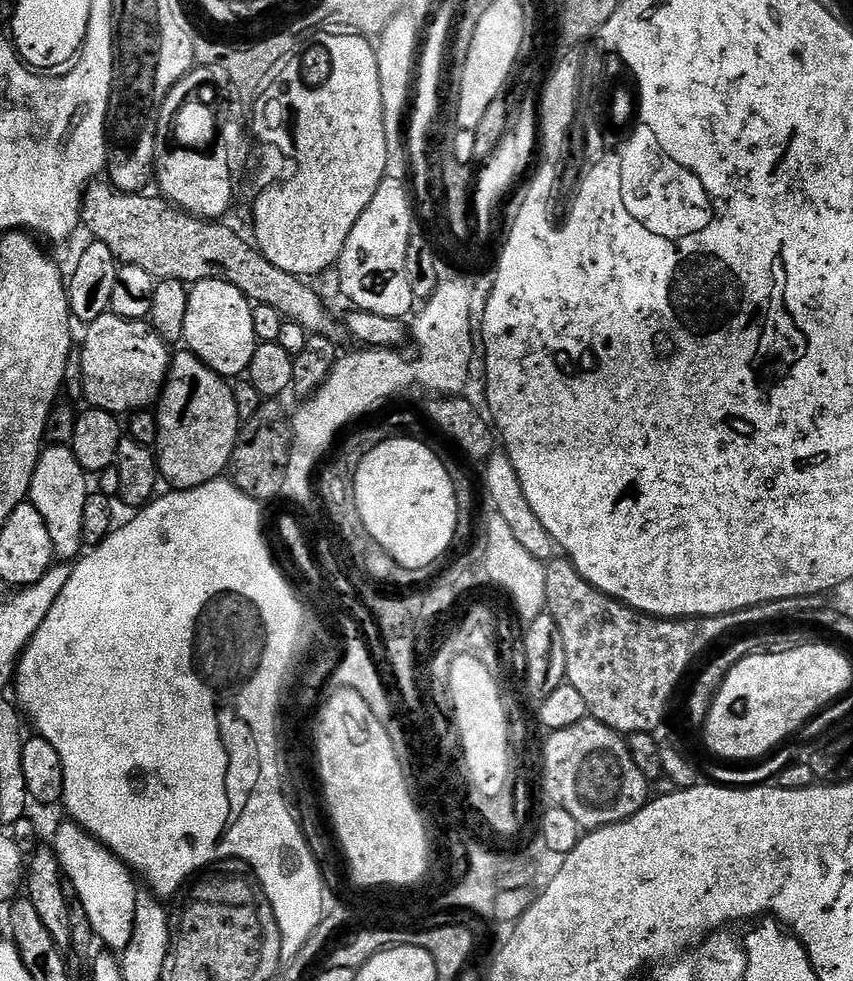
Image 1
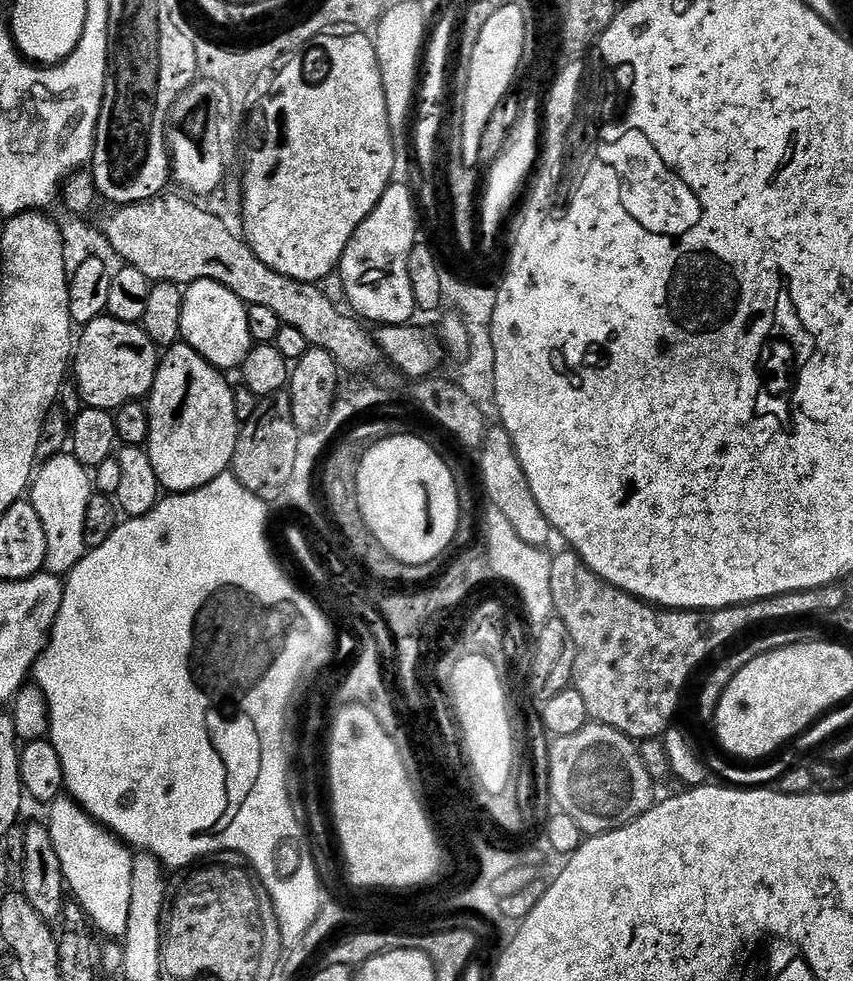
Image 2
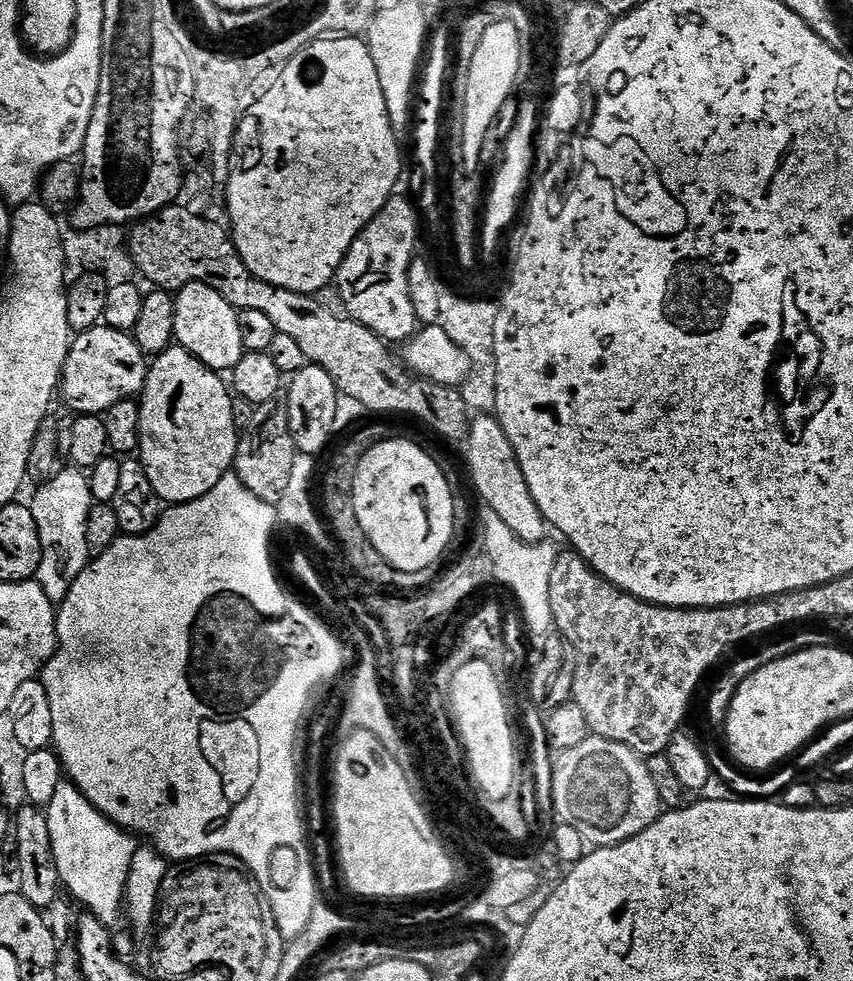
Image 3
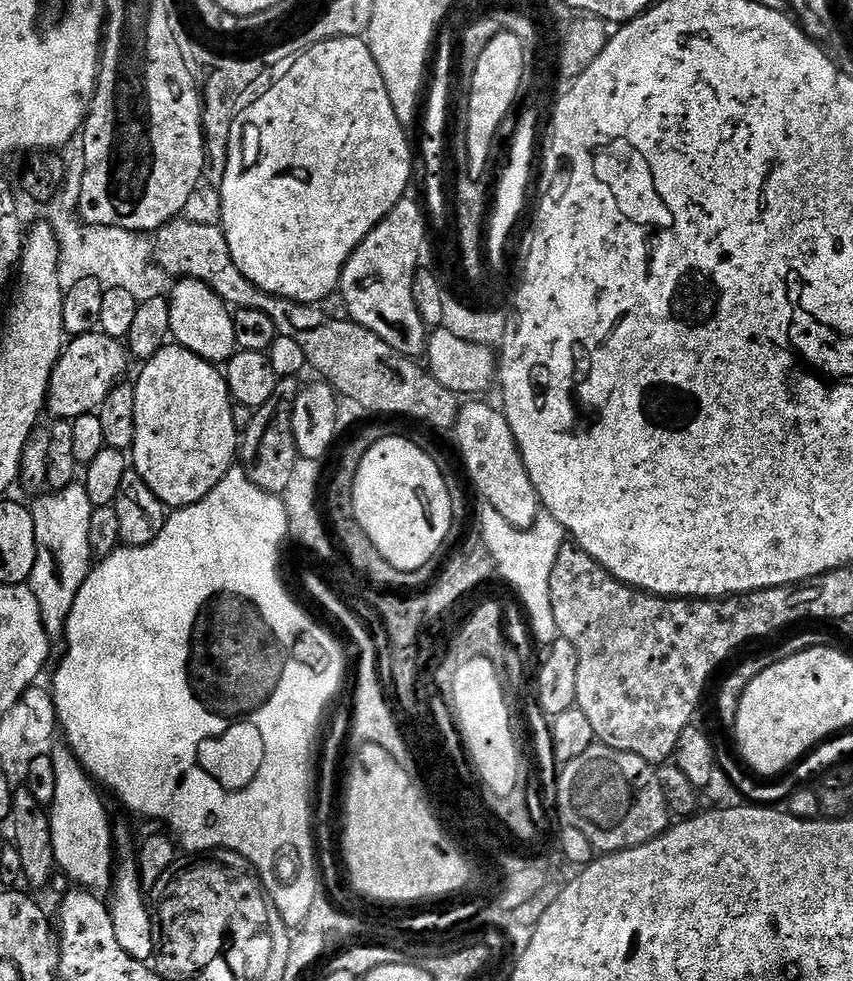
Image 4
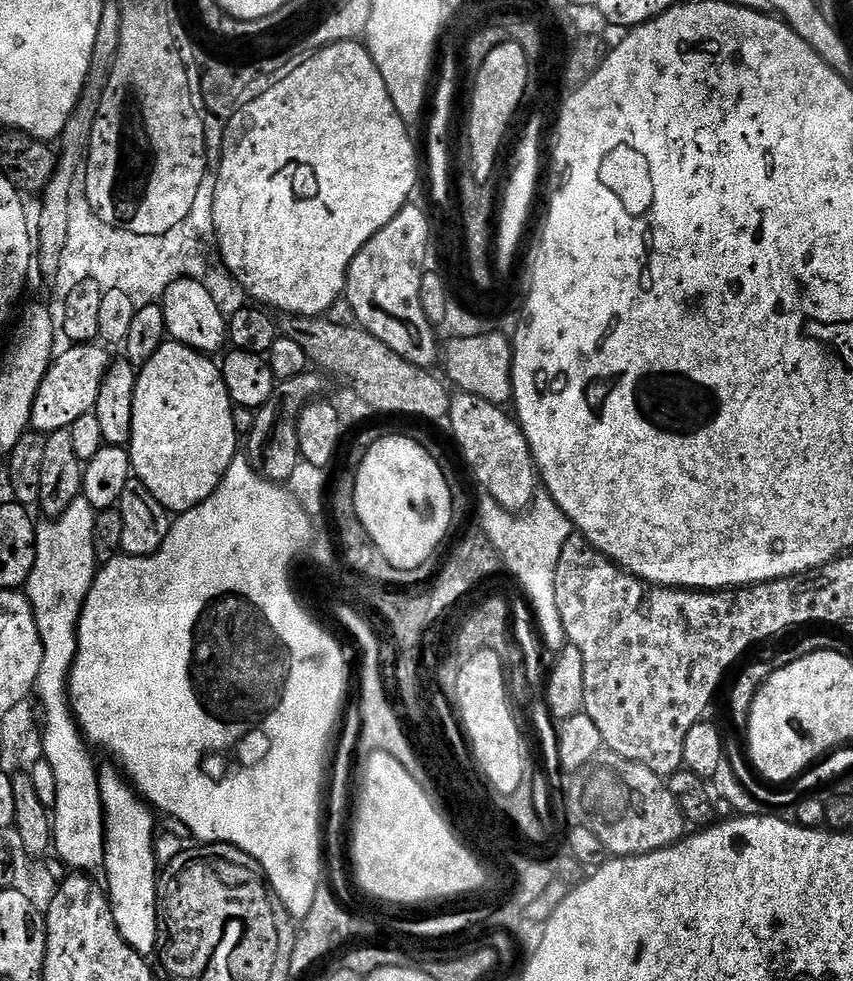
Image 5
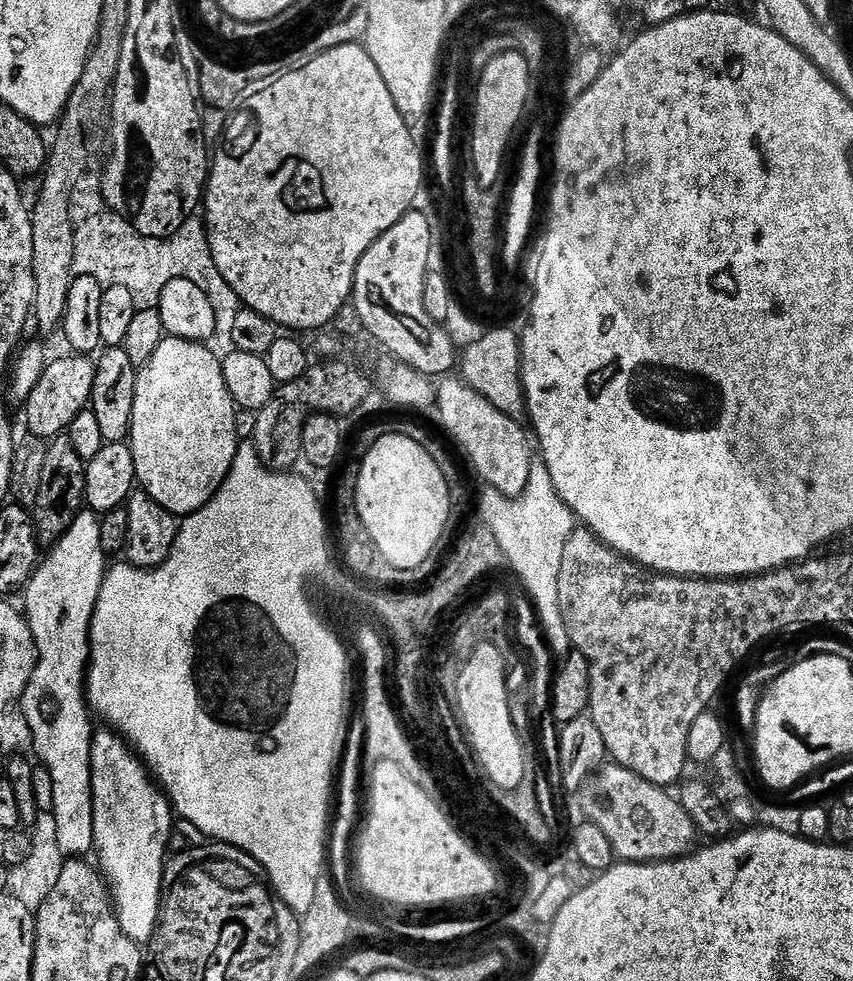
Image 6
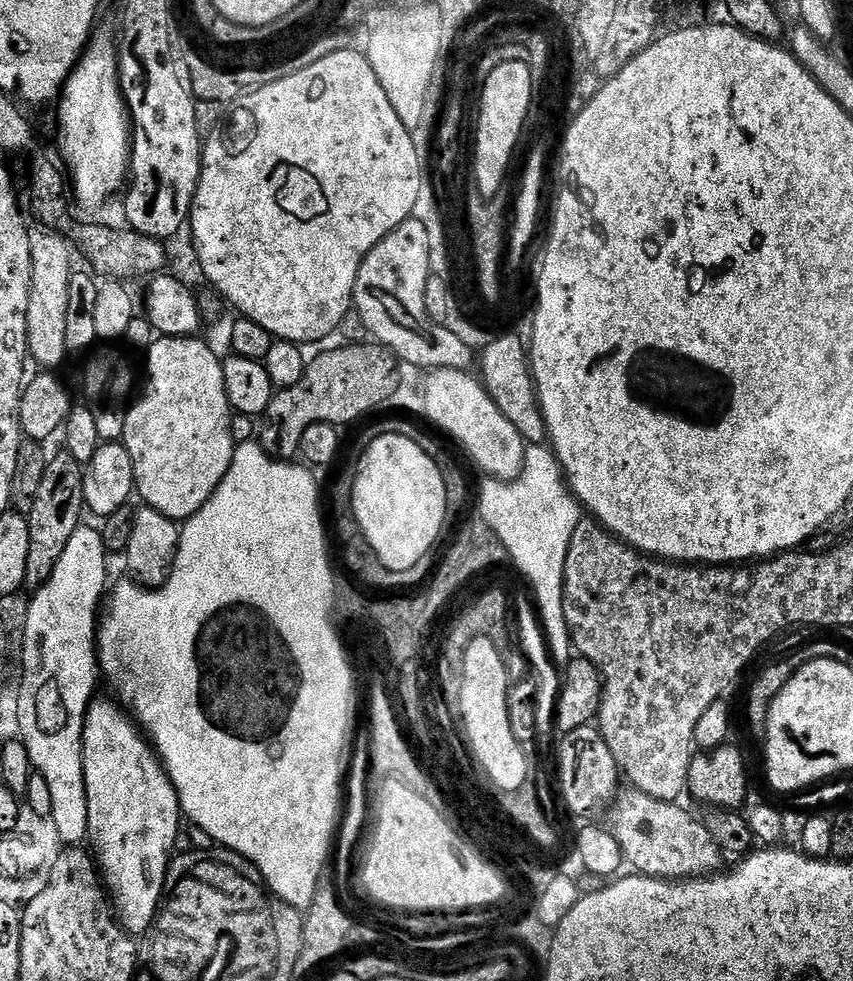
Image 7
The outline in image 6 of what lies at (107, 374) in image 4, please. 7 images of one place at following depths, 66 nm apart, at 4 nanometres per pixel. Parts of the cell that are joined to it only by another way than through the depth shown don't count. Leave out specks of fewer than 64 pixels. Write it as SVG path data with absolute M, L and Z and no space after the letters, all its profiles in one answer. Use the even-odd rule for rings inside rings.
M67 354L61 360L45 363L42 378L38 378L38 386L30 390L30 398L23 401L23 427L30 430L45 442L51 442L57 436L63 436L68 427L78 418L78 414L89 407L92 398L92 386L96 365L87 355Z

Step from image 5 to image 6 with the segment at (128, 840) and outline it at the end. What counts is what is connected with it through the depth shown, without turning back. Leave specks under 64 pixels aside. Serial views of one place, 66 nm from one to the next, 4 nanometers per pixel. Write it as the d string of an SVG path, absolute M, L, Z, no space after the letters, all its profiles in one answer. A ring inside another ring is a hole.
M97 731L92 737L90 770L92 771L92 817L94 818L94 856L100 859L102 873L114 905L116 921L122 934L138 946L151 941L156 935L156 924L160 921L160 891L164 881L168 840L174 833L174 809L157 781L150 775L144 762L115 731Z

